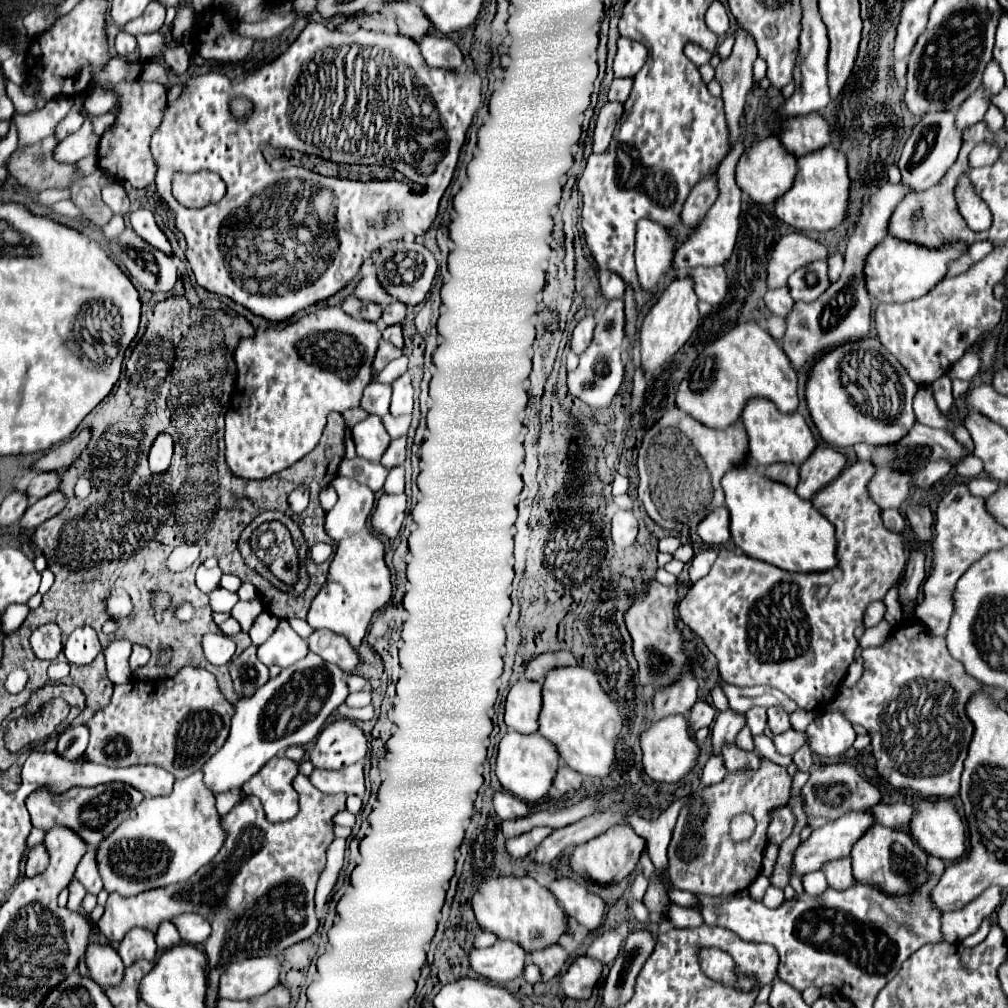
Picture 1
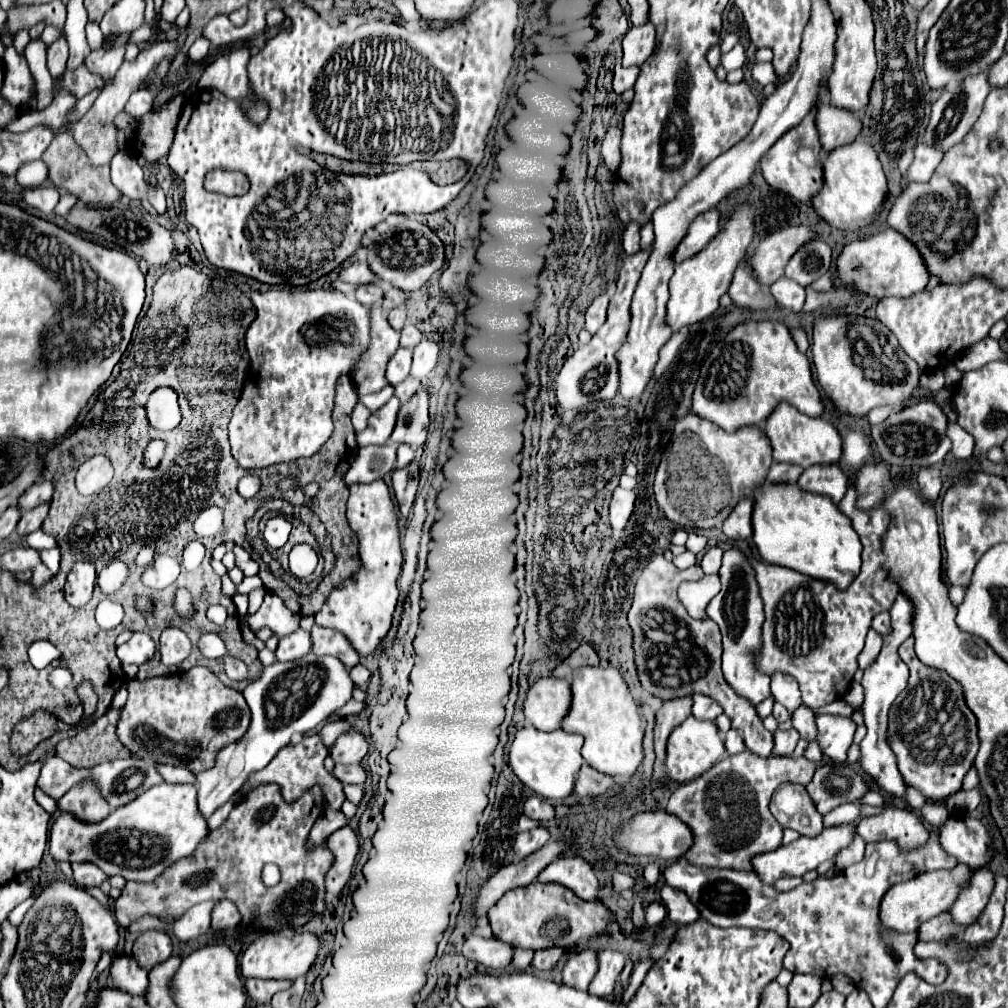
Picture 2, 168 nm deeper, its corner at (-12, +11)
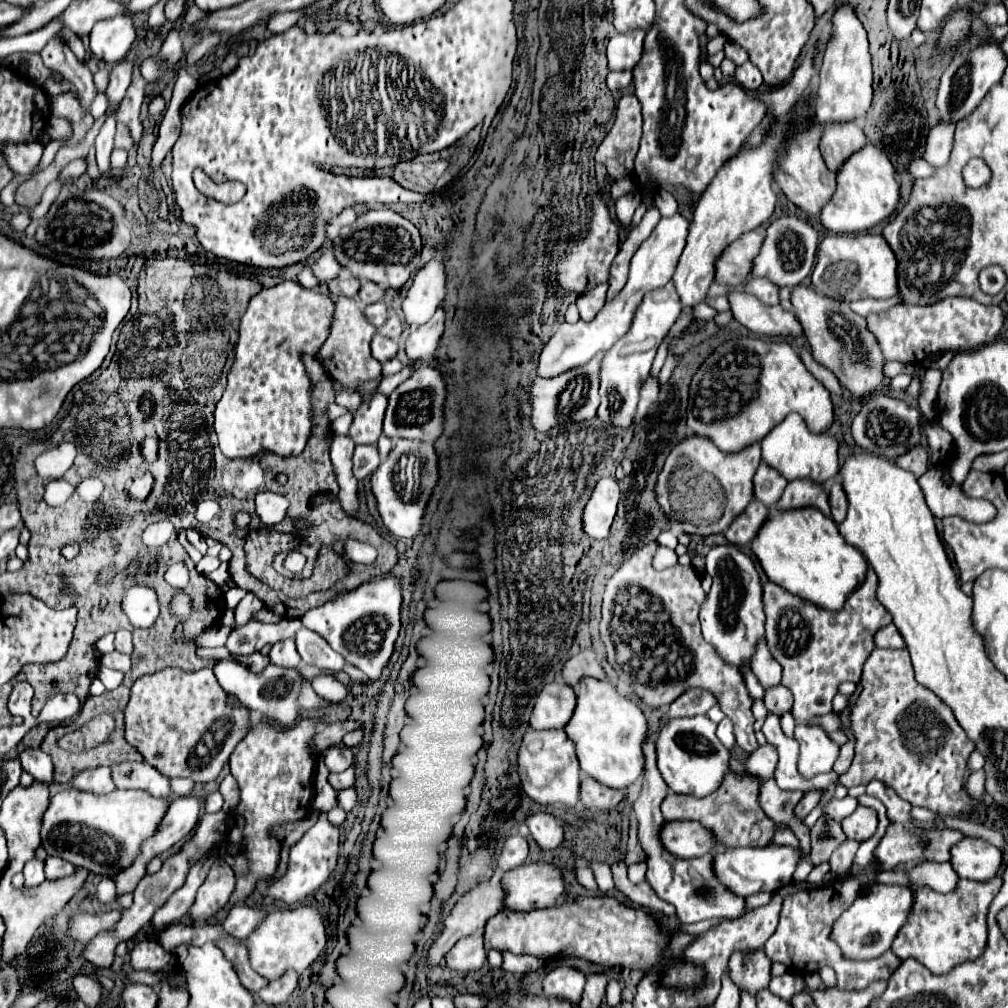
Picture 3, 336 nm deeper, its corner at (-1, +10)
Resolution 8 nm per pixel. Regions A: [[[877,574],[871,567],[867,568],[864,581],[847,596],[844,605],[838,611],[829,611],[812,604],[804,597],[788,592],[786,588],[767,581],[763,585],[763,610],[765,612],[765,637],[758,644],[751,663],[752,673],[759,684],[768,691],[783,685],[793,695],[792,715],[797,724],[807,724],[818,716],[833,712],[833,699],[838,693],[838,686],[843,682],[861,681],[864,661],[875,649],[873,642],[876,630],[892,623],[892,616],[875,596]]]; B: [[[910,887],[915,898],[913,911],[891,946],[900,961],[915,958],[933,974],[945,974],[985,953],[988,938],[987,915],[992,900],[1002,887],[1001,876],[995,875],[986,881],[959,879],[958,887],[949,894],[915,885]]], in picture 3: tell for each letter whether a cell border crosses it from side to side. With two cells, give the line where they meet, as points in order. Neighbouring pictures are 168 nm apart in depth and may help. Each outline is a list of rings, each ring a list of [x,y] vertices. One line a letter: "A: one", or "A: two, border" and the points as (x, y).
A: two, border (765, 637), (764, 641), (768, 651), (781, 667), (781, 684)
B: one

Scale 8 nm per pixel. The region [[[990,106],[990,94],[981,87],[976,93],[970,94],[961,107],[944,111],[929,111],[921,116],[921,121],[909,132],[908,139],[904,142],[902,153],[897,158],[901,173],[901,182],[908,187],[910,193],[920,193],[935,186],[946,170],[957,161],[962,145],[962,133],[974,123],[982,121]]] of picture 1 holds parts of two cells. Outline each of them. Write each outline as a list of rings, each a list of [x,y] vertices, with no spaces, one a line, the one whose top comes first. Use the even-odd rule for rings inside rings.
[[[981,87],[976,93],[970,94],[961,107],[956,108],[955,127],[960,133],[965,133],[966,129],[974,126],[974,123],[982,121],[983,115],[987,113],[990,106],[990,94]]]
[[[956,108],[944,111],[929,111],[909,132],[902,153],[897,158],[901,182],[910,193],[920,193],[935,186],[946,170],[957,161],[962,145],[962,133],[955,127]]]

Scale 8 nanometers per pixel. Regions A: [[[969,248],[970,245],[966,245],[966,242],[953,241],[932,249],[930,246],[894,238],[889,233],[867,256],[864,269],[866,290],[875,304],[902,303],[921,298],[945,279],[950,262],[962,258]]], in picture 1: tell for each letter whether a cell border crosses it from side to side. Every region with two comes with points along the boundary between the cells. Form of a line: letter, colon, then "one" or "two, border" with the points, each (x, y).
A: one

